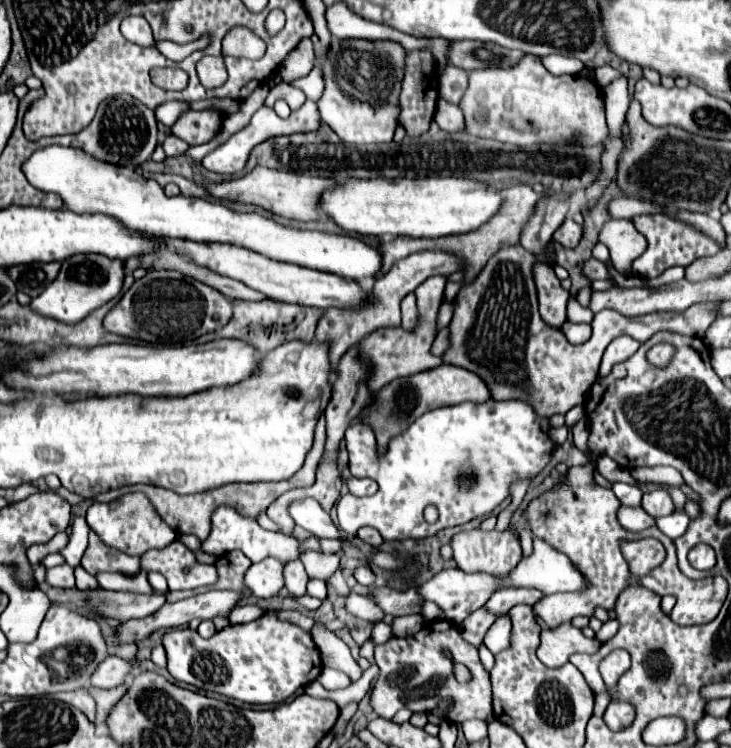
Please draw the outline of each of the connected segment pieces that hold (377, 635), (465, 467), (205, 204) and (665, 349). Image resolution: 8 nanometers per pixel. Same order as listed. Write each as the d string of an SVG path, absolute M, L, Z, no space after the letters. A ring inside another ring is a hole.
M385 622L376 623L371 638L376 644L384 644L392 637L391 626Z
M488 400L482 404L464 402L422 414L402 434L390 438L388 452L384 456L376 454L374 428L370 424L354 424L346 430L346 448L350 474L356 478L372 478L380 488L368 498L356 498L350 493L340 497L336 504L339 527L346 536L354 538L362 526L372 526L386 542L396 542L408 538L428 538L444 528L466 524L472 518L486 518L510 496L510 486L514 482L534 480L550 464L558 446L550 440L547 431L542 428L542 418L530 404L522 400ZM430 504L436 506L440 514L434 524L424 520L424 508Z
M48 146L38 150L22 164L22 172L34 188L60 194L66 208L86 214L110 214L122 220L128 228L140 232L154 232L160 236L204 244L218 242L250 248L252 252L278 262L334 272L338 276L346 276L348 280L378 278L384 264L382 252L378 252L378 248L372 248L354 236L282 226L258 212L236 212L220 202L210 202L204 198L184 194L166 196L156 180L144 178L130 168L114 168L112 164L90 160L90 156L84 156L84 152L78 148Z
M656 344L656 346L652 346L652 348L648 350L646 360L648 360L652 366L656 366L656 368L666 368L666 366L670 364L674 353L675 348L672 345Z

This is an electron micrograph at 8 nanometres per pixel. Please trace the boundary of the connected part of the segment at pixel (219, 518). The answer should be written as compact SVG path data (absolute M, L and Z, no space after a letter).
M218 506L212 515L212 530L202 543L202 551L222 556L230 550L242 550L252 562L264 560L266 556L280 556L280 560L294 560L298 556L298 540L280 532L268 532L258 526L258 522L250 516L242 516L232 506Z

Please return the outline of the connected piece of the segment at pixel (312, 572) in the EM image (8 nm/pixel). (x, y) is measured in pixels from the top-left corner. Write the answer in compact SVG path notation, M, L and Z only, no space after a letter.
M310 552L302 556L302 564L306 566L306 572L310 578L320 578L320 580L330 580L332 574L338 570L340 556L338 554L318 554Z

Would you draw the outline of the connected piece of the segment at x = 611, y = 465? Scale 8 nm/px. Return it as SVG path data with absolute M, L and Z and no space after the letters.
M600 456L596 458L596 470L610 482L626 482L626 484L638 484L632 478L630 470L619 466L612 458L608 456Z

